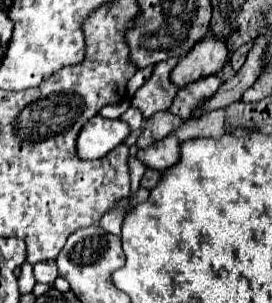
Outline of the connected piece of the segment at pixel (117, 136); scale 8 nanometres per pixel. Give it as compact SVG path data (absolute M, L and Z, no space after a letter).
M96 115L84 125L84 129L78 135L78 143L76 143L78 157L100 159L118 145L122 145L124 141L128 147L131 147L136 144L141 132L142 129L138 129L130 134L128 123L124 123L122 119L104 119Z

